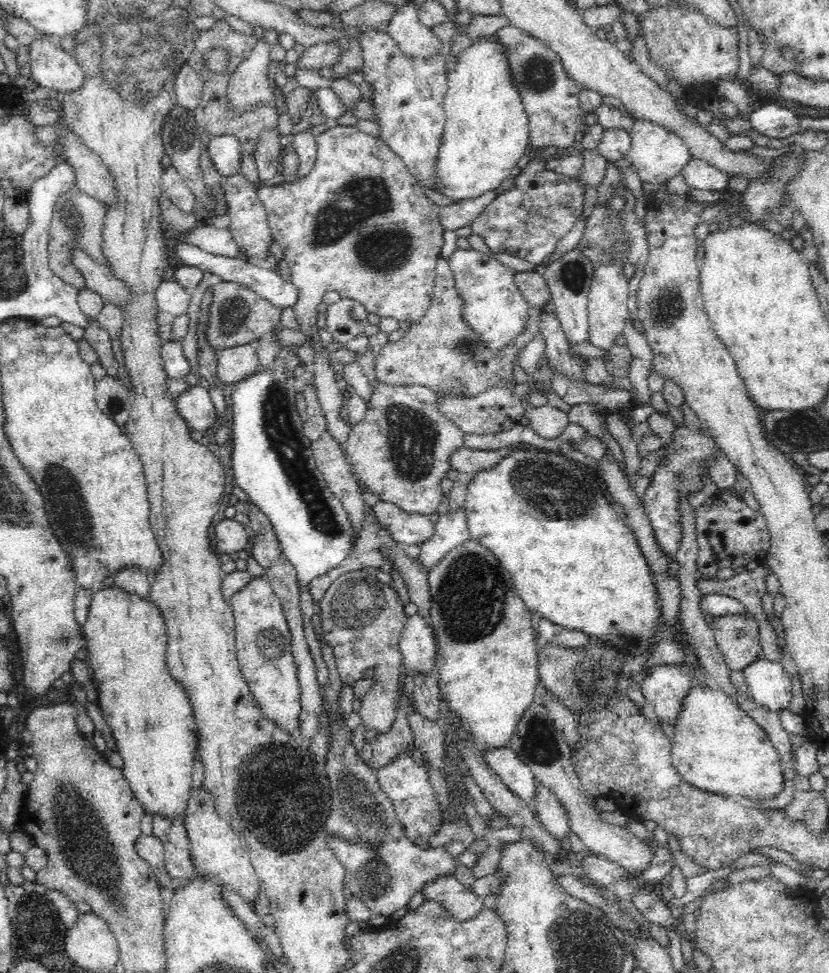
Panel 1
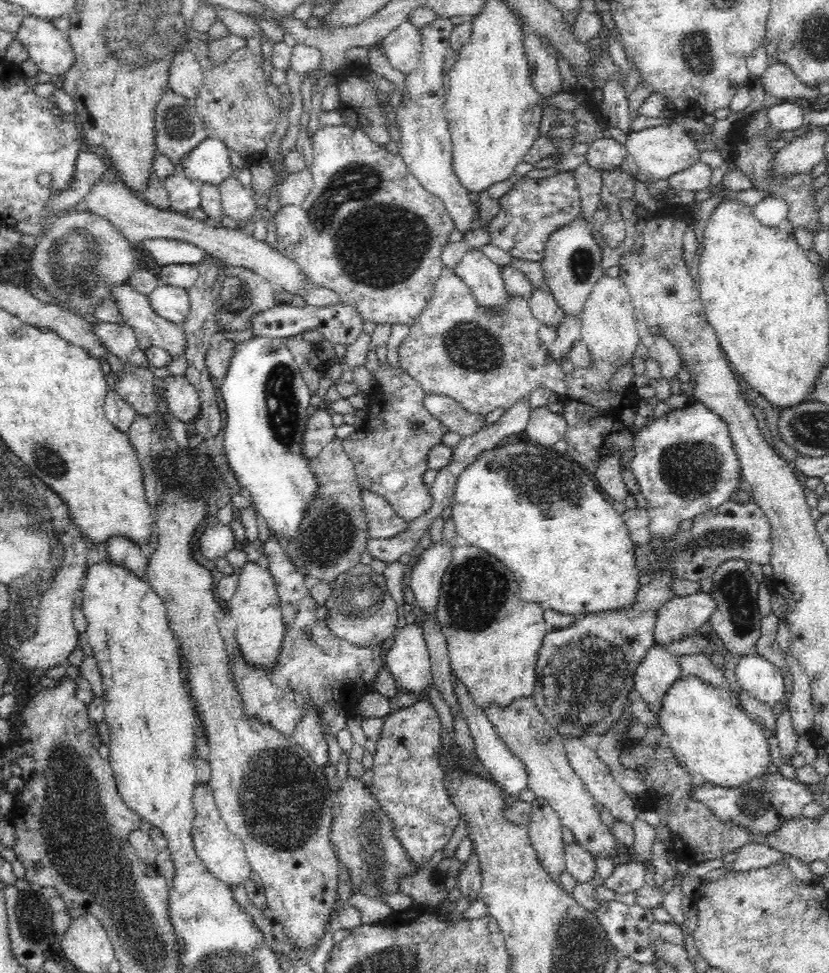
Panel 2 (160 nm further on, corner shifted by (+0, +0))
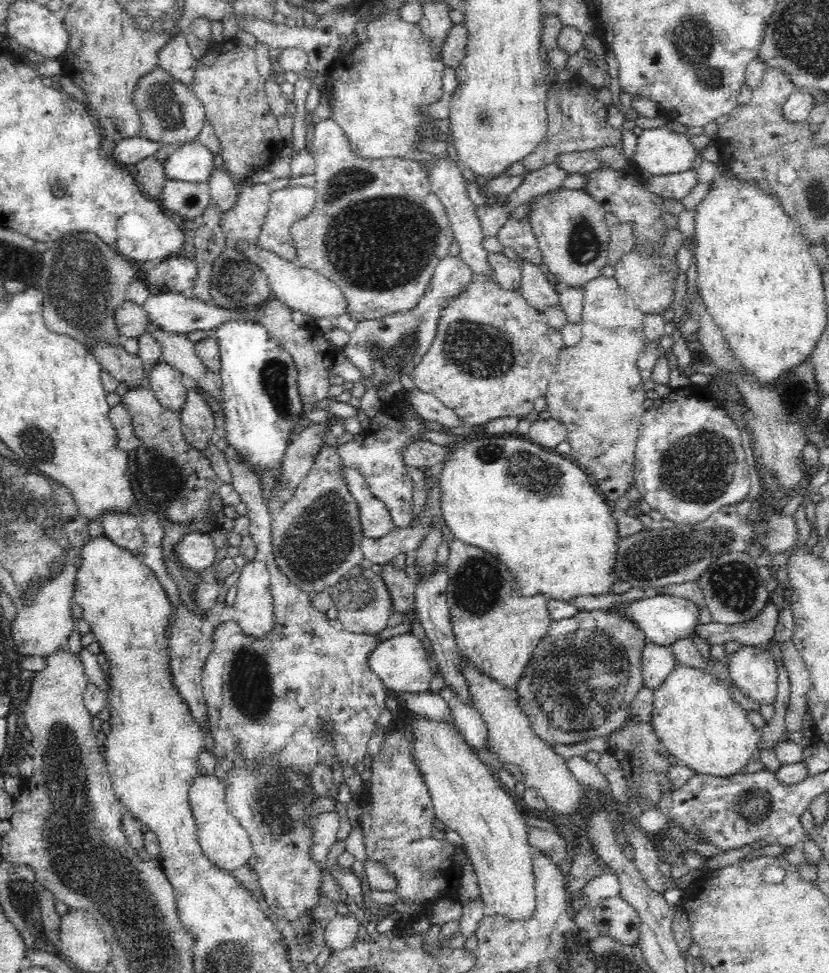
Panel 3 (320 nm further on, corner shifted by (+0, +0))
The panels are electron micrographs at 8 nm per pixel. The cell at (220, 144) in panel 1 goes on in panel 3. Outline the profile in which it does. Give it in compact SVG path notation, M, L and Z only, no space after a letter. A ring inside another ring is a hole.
M198 140L179 146L165 160L163 168L167 180L192 183L207 182L212 172L216 172L214 154Z

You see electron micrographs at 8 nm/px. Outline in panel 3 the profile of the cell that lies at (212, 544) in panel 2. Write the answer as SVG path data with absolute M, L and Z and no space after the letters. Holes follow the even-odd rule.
M198 531L185 534L175 546L176 560L189 571L199 572L212 566L216 552L209 533Z

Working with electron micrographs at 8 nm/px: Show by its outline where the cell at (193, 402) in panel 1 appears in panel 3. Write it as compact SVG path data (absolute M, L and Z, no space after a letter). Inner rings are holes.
M161 360L149 370L148 378L149 388L163 407L172 412L183 410L188 383L174 366Z

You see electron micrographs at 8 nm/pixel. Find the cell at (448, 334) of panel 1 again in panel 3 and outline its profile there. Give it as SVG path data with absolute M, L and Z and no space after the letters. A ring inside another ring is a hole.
M474 280L441 312L437 334L411 378L420 392L432 394L466 425L487 425L494 418L528 416L534 401L545 397L556 374L559 349L548 339L544 313L537 311L519 291L501 288L488 280Z

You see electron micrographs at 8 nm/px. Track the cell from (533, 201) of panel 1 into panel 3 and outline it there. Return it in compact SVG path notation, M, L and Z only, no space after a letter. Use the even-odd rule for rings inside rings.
M529 214L522 220L510 218L500 228L497 237L505 247L512 248L523 259L543 266L544 256L531 229Z

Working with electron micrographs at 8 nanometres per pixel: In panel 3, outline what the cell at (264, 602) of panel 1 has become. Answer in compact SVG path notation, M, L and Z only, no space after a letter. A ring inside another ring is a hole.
M248 560L236 583L233 618L249 638L264 638L274 627L271 574L264 561Z

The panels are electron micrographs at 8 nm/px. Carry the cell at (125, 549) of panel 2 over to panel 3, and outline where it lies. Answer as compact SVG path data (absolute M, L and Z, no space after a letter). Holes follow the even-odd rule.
M106 512L99 520L102 522L103 536L137 555L144 542L144 535L140 529L140 517L134 514Z

